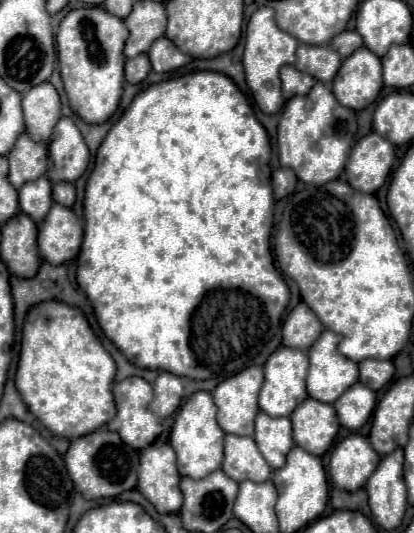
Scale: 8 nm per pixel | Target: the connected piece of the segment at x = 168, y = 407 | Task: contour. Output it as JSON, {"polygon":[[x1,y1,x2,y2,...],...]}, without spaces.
{"polygon":[[160,372,154,382,154,400,150,404,150,410,160,418,168,418,178,410,182,394,182,380,176,374]]}

